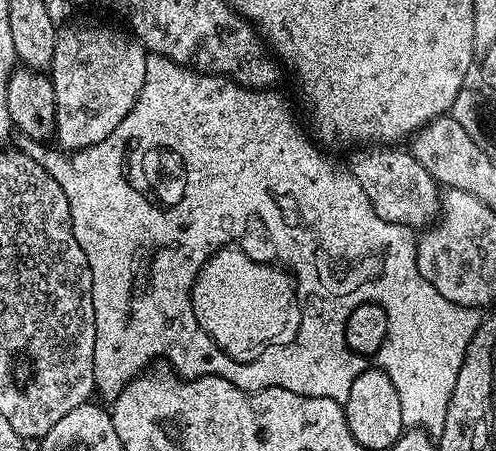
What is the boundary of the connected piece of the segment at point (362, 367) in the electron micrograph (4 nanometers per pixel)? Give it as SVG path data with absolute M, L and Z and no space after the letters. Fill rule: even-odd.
M148 54L147 64L145 65L145 85L141 85L141 93L137 97L133 109L129 109L129 113L123 118L121 125L117 125L117 129L113 129L113 133L109 133L109 137L105 137L105 141L97 141L97 145L76 151L70 157L63 157L67 159L54 159L49 152L42 151L39 148L42 146L39 145L31 145L26 148L29 157L51 171L54 180L57 181L58 185L61 185L62 192L65 193L66 200L69 201L73 236L81 245L81 253L85 253L85 261L89 261L89 269L93 273L93 314L96 318L95 390L99 395L103 394L107 401L113 401L119 396L119 390L130 379L134 379L136 375L148 370L154 364L151 363L154 359L163 358L168 359L172 363L168 364L185 379L198 379L200 375L220 375L222 379L229 381L233 386L239 387L243 391L264 391L266 387L280 387L281 389L289 389L289 393L301 393L305 397L329 397L333 401L346 404L349 389L353 389L353 381L357 381L357 377L361 377L361 373L367 370L369 363L364 356L353 353L353 349L349 349L349 345L345 341L345 321L349 321L349 313L353 313L353 309L357 309L357 305L381 303L385 313L391 311L391 327L403 327L403 311L407 311L407 315L411 315L411 311L415 311L415 315L419 315L419 311L431 311L431 319L439 319L439 359L431 359L431 363L435 363L435 367L439 367L439 371L419 371L419 367L427 367L427 363L423 363L423 359L419 359L419 355L427 355L427 347L419 347L419 343L415 343L415 339L407 339L407 351L415 351L415 383L419 383L419 375L431 375L431 379L435 379L435 375L439 375L439 399L435 399L435 407L427 407L427 411L419 411L419 415L415 415L415 411L407 411L407 419L403 422L404 428L407 429L422 428L428 433L438 433L443 430L445 425L445 409L449 409L449 397L453 393L453 385L457 381L457 373L461 361L465 357L465 349L469 345L473 333L479 328L480 312L473 307L462 307L456 303L445 301L445 297L441 297L441 293L437 293L437 289L433 289L433 285L429 285L429 281L425 281L425 277L421 277L421 273L417 269L417 257L415 256L416 236L408 228L400 227L397 223L382 219L375 212L369 197L365 197L365 189L361 189L359 182L350 173L343 172L342 175L341 172L335 171L334 165L318 151L320 148L310 138L307 140L303 136L298 121L291 116L291 111L283 104L282 97L274 95L275 93L271 89L252 91L250 87L240 87L239 84L224 76L200 73L194 69L181 67L171 59L165 58L164 55Z

